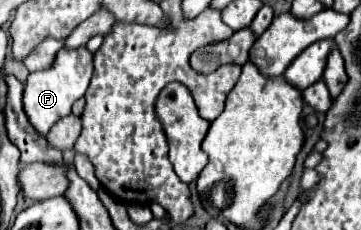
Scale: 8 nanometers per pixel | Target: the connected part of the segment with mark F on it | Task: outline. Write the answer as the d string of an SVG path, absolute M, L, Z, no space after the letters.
M85 46L75 48L75 50L61 48L57 52L55 64L49 70L29 74L29 78L25 82L25 90L23 90L23 110L25 110L31 126L41 136L45 136L57 120L71 114L73 102L85 94L91 74L93 74L93 54Z

